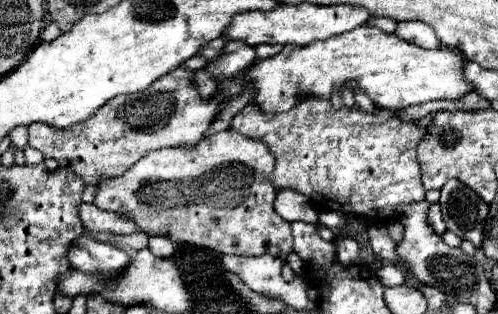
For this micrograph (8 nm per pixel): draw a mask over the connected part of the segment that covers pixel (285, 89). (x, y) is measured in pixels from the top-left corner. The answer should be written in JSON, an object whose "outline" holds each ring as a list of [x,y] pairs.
{"outline":[[[359,26],[351,32],[311,42],[303,48],[287,44],[273,58],[259,60],[247,78],[257,90],[253,104],[271,114],[289,110],[299,100],[299,94],[329,98],[331,92],[339,90],[343,82],[363,88],[367,96],[381,108],[401,110],[431,100],[453,102],[463,98],[473,88],[465,80],[463,66],[465,58],[457,50],[445,46],[437,50],[423,50],[415,44],[399,40],[395,34],[385,34],[371,26]]]}

